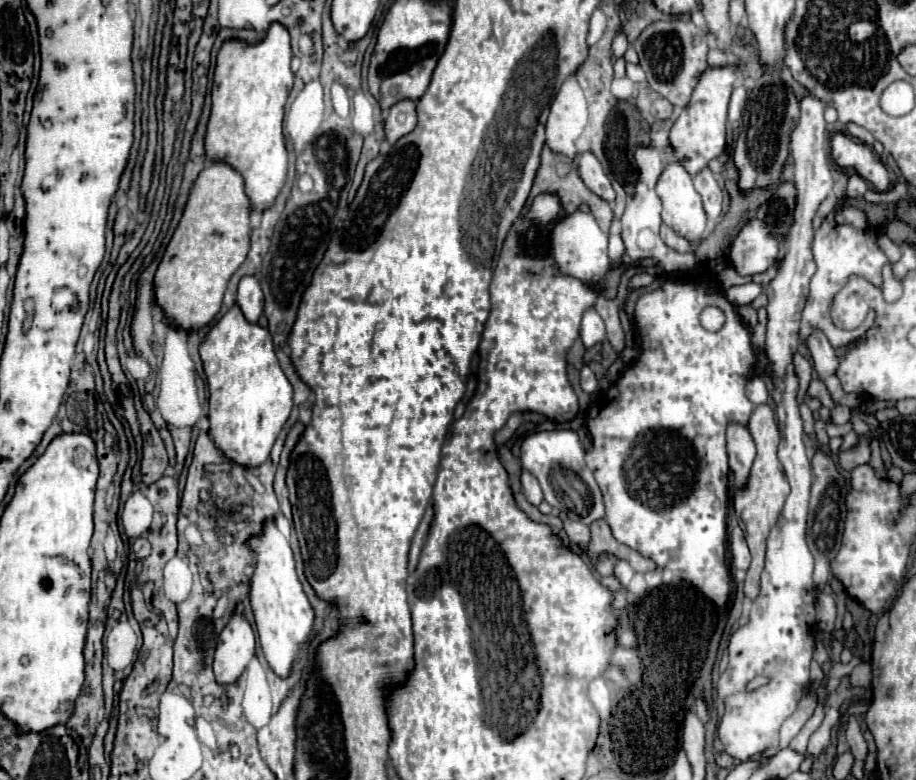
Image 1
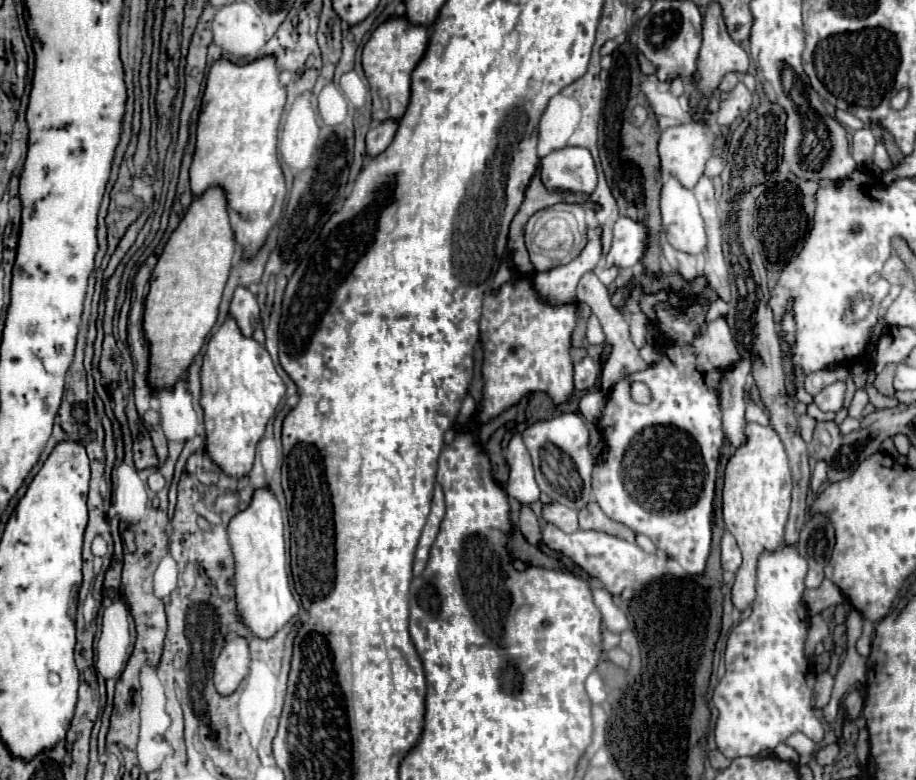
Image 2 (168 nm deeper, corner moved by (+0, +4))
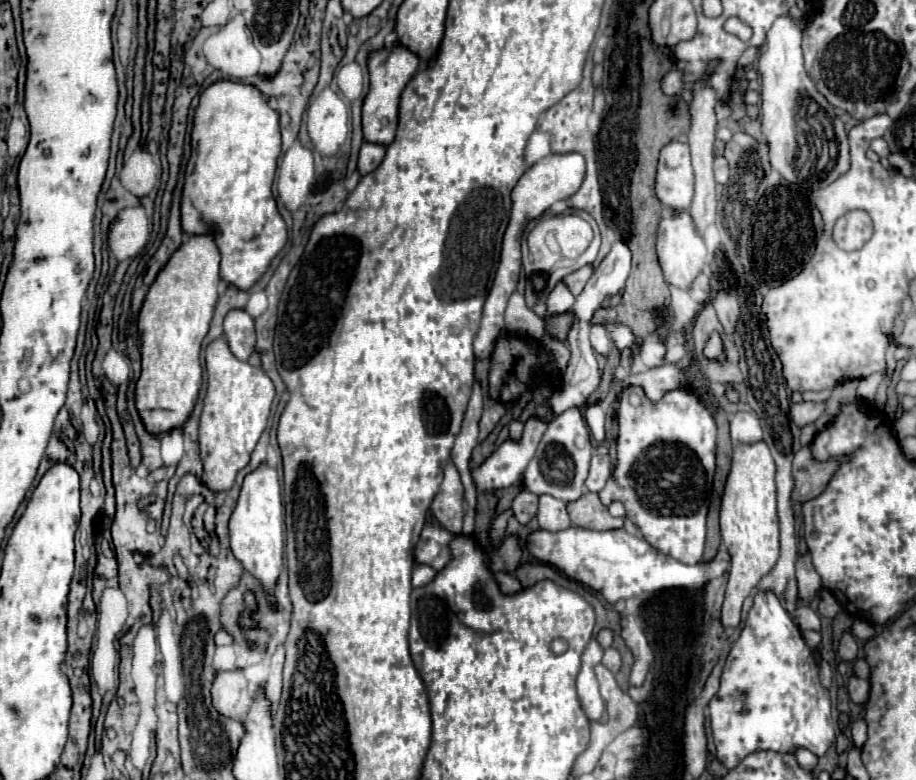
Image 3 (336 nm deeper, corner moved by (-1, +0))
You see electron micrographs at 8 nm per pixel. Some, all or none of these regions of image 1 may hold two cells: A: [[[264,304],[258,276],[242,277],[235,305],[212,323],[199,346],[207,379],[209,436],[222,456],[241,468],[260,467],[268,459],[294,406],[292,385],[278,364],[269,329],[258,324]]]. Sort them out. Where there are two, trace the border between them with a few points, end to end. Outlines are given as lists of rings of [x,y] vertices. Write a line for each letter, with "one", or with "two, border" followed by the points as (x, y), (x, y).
A: two, border (235, 304), (250, 322), (257, 324)

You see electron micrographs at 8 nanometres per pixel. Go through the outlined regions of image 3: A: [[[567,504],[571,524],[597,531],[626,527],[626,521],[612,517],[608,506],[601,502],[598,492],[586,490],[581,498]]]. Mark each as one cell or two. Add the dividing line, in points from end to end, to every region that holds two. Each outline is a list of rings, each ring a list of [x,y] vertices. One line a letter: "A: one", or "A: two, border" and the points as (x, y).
A: one

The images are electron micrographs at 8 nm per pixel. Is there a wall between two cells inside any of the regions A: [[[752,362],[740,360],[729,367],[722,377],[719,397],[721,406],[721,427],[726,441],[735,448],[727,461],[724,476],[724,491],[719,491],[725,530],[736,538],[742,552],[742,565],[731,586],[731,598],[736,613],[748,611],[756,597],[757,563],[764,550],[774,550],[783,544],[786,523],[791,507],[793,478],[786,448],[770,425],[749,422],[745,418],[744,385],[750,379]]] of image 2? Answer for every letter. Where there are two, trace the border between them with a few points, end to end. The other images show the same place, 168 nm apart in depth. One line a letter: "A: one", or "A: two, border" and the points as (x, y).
A: two, border (748, 421), (744, 425), (745, 442), (736, 449)

